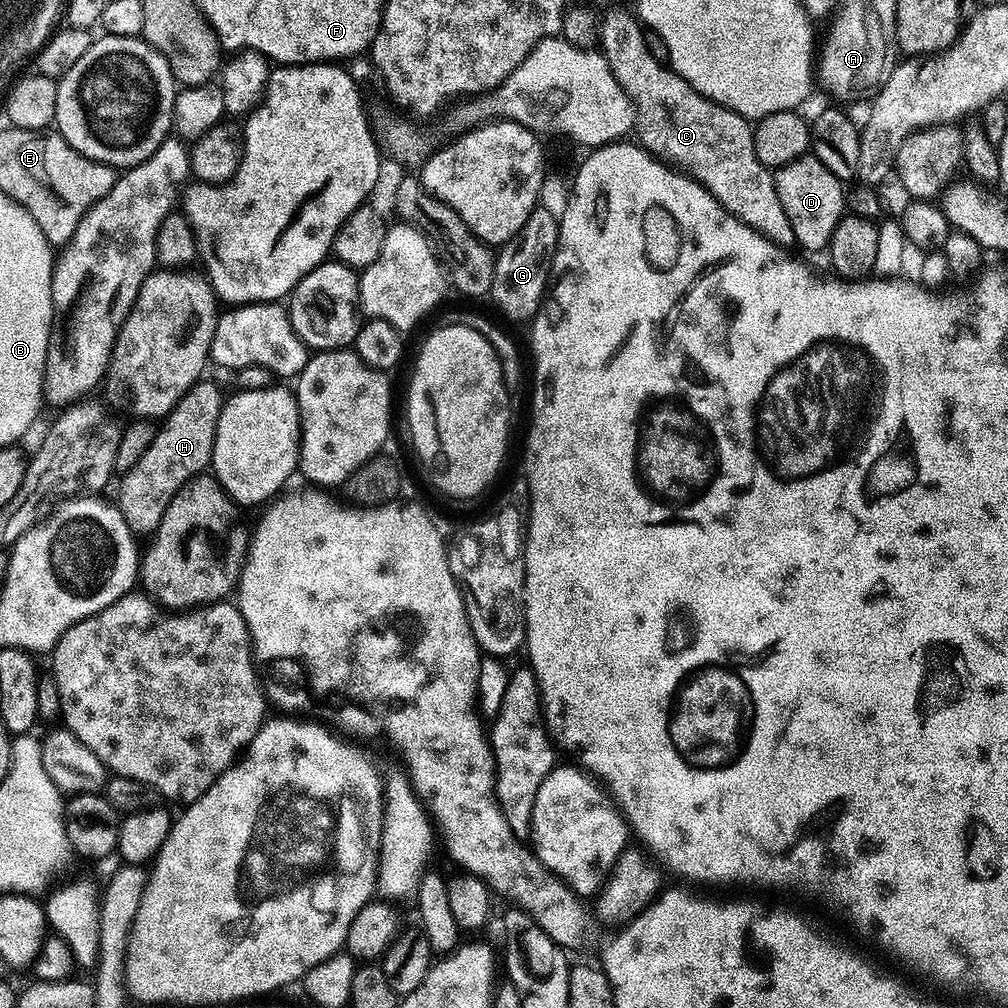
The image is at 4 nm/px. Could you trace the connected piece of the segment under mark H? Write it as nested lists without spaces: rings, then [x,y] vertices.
[[[208,379],[197,380],[196,385],[171,408],[157,427],[154,442],[150,442],[146,454],[134,462],[129,472],[119,477],[118,507],[133,533],[155,533],[162,522],[162,514],[166,514],[166,506],[170,506],[170,498],[211,465],[218,418],[224,409],[226,392]]]

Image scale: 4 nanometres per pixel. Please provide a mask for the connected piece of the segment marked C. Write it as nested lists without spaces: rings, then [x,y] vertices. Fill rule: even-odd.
[[[624,6],[610,7],[601,22],[600,19],[598,22],[599,49],[615,78],[636,107],[634,132],[635,135],[638,134],[636,138],[640,146],[684,169],[693,179],[699,181],[728,213],[738,217],[768,241],[783,250],[794,248],[797,245],[796,239],[778,199],[775,175],[771,169],[762,166],[754,151],[753,125],[744,116],[698,94],[688,82],[673,72],[671,67],[654,58],[646,47],[644,33],[645,29],[637,15]]]

